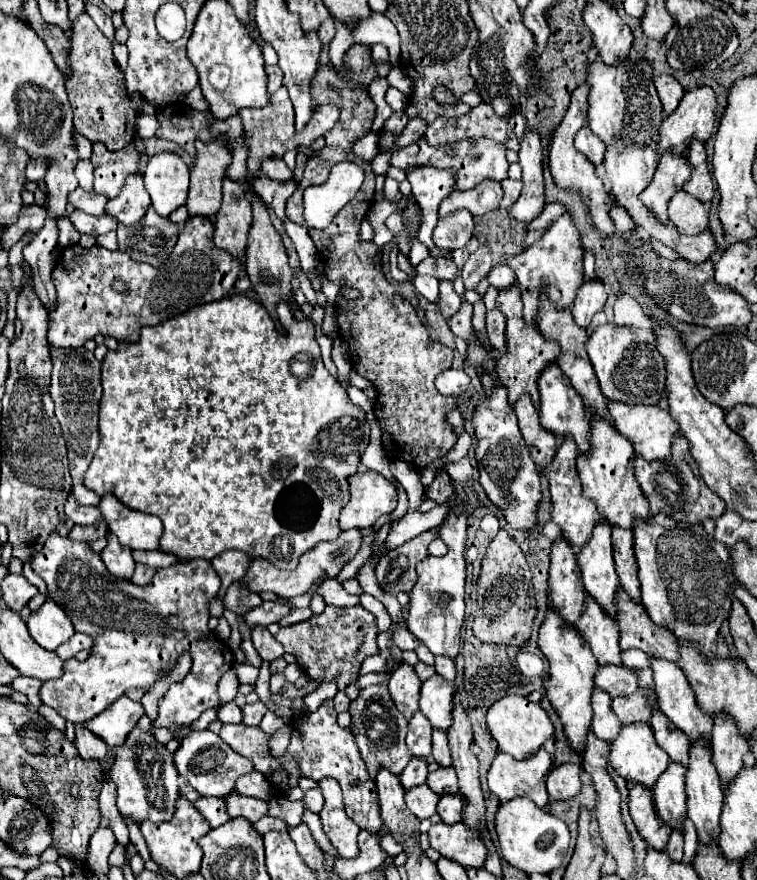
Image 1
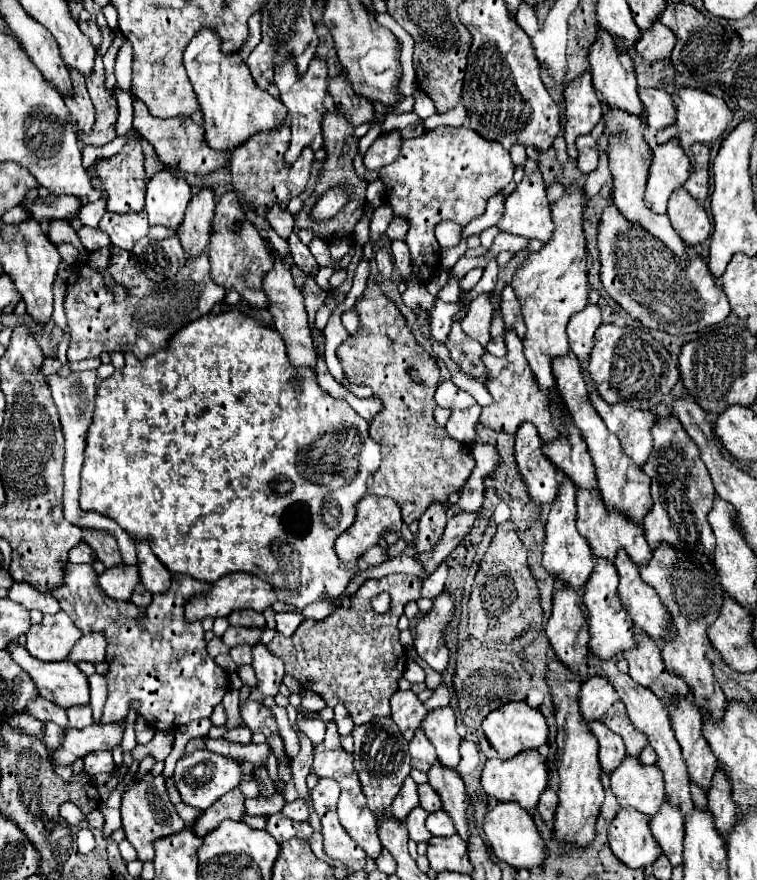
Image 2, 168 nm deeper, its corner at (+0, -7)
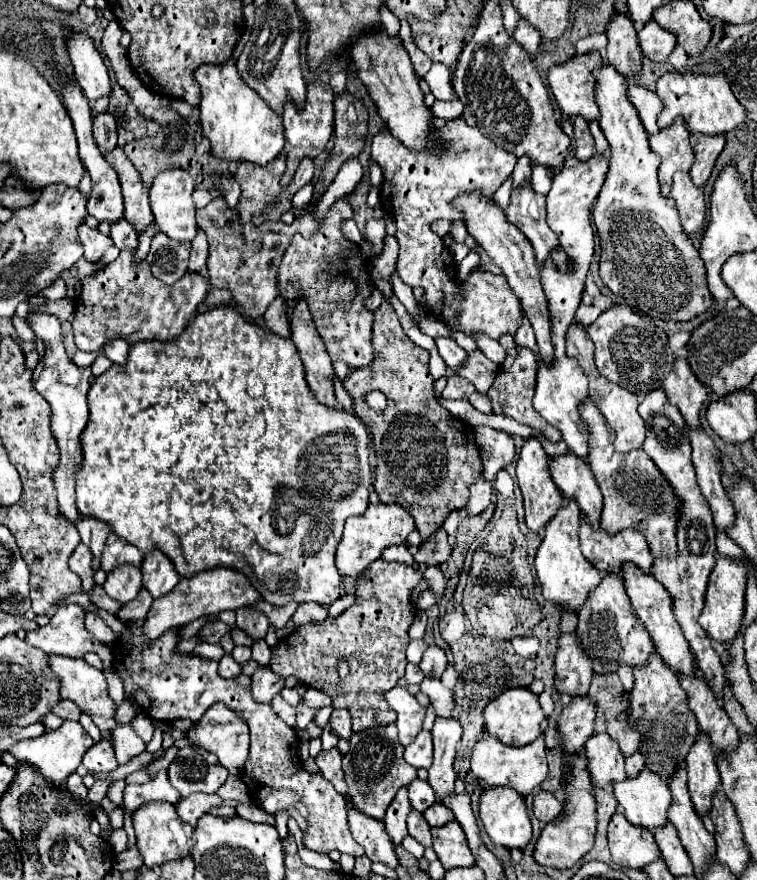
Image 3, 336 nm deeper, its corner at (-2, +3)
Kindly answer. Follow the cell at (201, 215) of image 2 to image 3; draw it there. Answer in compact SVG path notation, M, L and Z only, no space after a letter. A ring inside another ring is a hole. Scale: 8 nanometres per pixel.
M199 228L197 236L191 242L191 260L189 260L189 272L201 272L209 254L209 244L205 232Z

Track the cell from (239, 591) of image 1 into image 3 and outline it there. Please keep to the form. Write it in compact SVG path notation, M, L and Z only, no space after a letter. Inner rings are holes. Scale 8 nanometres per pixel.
M239 608L237 610L237 628L247 632L253 640L265 638L269 628L269 618L255 608Z

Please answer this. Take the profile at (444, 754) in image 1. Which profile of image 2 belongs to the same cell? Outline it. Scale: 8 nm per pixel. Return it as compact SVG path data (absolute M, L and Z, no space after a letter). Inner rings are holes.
M439 762L427 772L431 788L441 796L443 810L453 818L457 834L463 838L465 844L471 840L469 820L467 820L467 790L463 780L455 770L443 768Z

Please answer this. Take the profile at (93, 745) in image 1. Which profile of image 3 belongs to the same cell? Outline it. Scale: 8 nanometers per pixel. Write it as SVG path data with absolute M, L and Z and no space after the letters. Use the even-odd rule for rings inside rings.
M99 740L97 744L93 744L83 756L83 766L89 772L111 772L111 770L115 770L119 764L115 758L113 744L109 740Z

